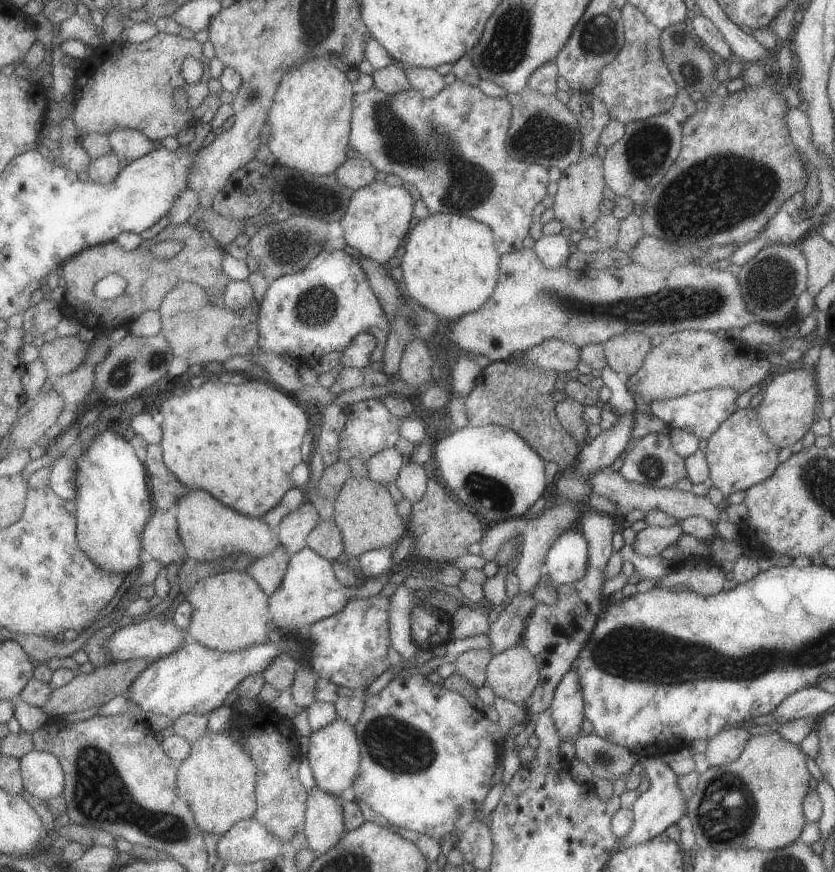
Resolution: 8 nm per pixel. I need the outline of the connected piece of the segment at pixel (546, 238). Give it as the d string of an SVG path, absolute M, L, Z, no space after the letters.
M566 233L541 235L534 242L533 250L545 268L558 269L566 266L569 256L568 241Z

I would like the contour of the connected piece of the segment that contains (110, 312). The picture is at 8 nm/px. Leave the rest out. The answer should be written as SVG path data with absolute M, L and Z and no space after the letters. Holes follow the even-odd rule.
M170 222L152 238L143 239L132 251L121 248L121 243L114 240L87 247L66 260L66 263L61 266L61 273L66 281L63 295L66 303L75 307L76 318L74 319L81 327L92 329L95 335L107 336L113 329L126 327L141 313L157 311L162 298L180 280L198 284L215 306L223 307L223 289L229 282L221 266L221 259L224 256L223 248L216 240L213 240L206 228L197 232L194 225L186 222L181 224ZM162 240L181 240L183 246L169 260L151 256L148 251L149 246ZM113 273L120 274L127 281L125 291L113 300L97 298L94 293L96 284Z

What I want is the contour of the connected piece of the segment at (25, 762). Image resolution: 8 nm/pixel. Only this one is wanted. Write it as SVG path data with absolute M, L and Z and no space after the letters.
M31 751L22 756L22 775L26 790L44 801L64 794L66 772L53 753Z

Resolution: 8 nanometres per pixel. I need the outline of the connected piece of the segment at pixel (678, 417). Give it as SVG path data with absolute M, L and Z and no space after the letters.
M715 387L690 395L680 397L648 401L651 414L660 418L671 429L682 429L692 433L699 441L708 436L723 422L730 414L736 411L735 399L739 394L729 387Z

